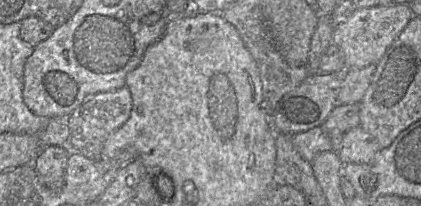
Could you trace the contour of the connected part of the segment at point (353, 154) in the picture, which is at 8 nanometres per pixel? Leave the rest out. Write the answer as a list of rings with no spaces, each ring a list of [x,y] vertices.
[[[358,126],[344,133],[341,149],[337,153],[343,164],[367,163],[373,161],[380,150],[376,138]]]

